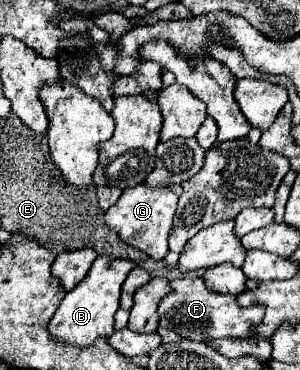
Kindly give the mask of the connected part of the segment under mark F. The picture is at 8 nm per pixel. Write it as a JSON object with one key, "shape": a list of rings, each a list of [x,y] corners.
{"shape":[[[181,278],[173,280],[173,294],[159,302],[159,326],[177,332],[189,340],[217,340],[217,338],[249,338],[253,336],[253,328],[263,320],[263,306],[255,304],[249,308],[241,308],[235,296],[215,294],[207,290],[203,278]]]}

